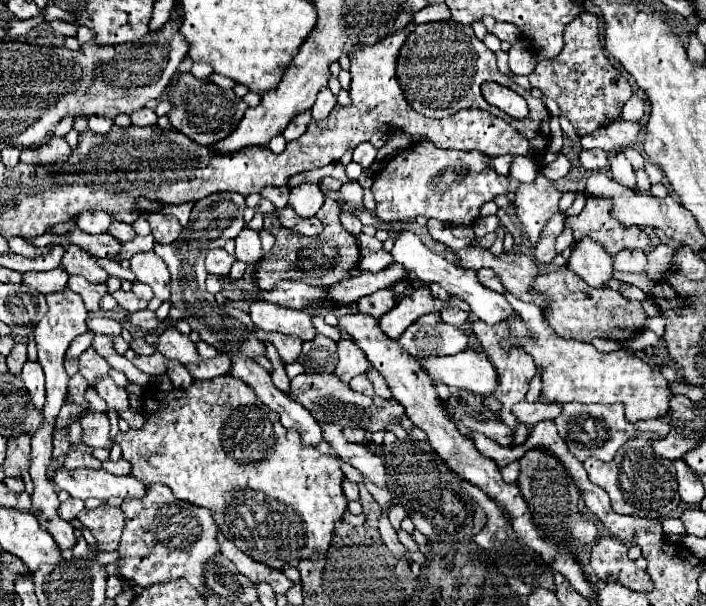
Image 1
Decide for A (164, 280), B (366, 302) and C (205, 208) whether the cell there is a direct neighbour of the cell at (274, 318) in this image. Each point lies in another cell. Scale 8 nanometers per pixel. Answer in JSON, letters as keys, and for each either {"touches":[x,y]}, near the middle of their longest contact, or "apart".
{"A":"apart","B":"apart","C":{"touches":[252,321]}}

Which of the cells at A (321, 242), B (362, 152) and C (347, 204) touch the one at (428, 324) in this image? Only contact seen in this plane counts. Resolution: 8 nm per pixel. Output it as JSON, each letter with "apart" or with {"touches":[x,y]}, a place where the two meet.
{"A":"apart","B":"apart","C":"apart"}

